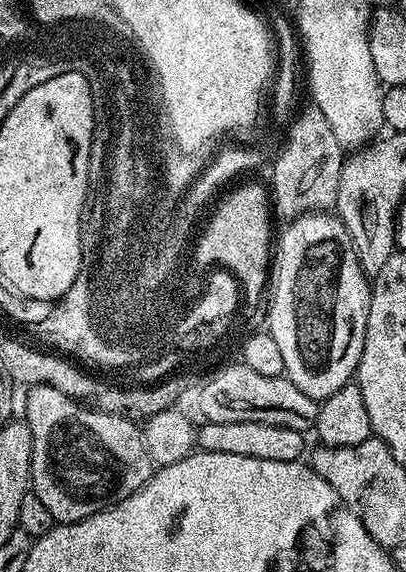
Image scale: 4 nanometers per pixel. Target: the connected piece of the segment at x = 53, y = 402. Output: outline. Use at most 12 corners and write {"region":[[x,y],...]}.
{"region":[[29,387],[32,493],[55,523],[156,467],[137,421]]}

